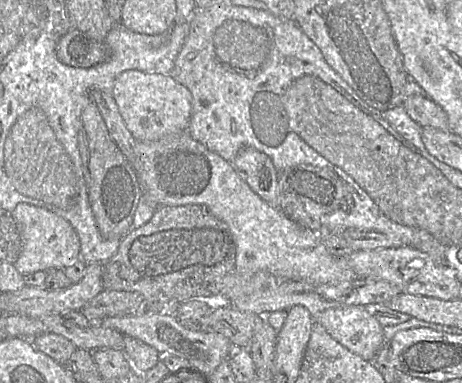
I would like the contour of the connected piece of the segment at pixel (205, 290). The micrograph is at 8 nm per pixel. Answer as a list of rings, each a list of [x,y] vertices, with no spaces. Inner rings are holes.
[[[203,205],[158,206],[158,208],[155,210],[153,217],[143,226],[141,226],[139,228],[132,229],[121,240],[119,248],[118,248],[117,252],[114,254],[114,256],[109,261],[104,263],[103,286],[104,286],[104,290],[138,292],[144,296],[146,303],[181,304],[181,303],[184,303],[184,302],[190,301],[190,300],[211,300],[214,303],[214,300],[215,300],[215,303],[217,303],[217,306],[229,306],[229,305],[223,305],[223,297],[222,297],[223,284],[225,283],[229,274],[231,274],[235,270],[235,262],[236,262],[236,244],[234,242],[234,238],[233,238],[233,235],[230,231],[230,228],[228,227],[228,225],[225,222],[223,222],[222,220],[217,218],[215,215],[213,215],[207,207],[205,207]]]

